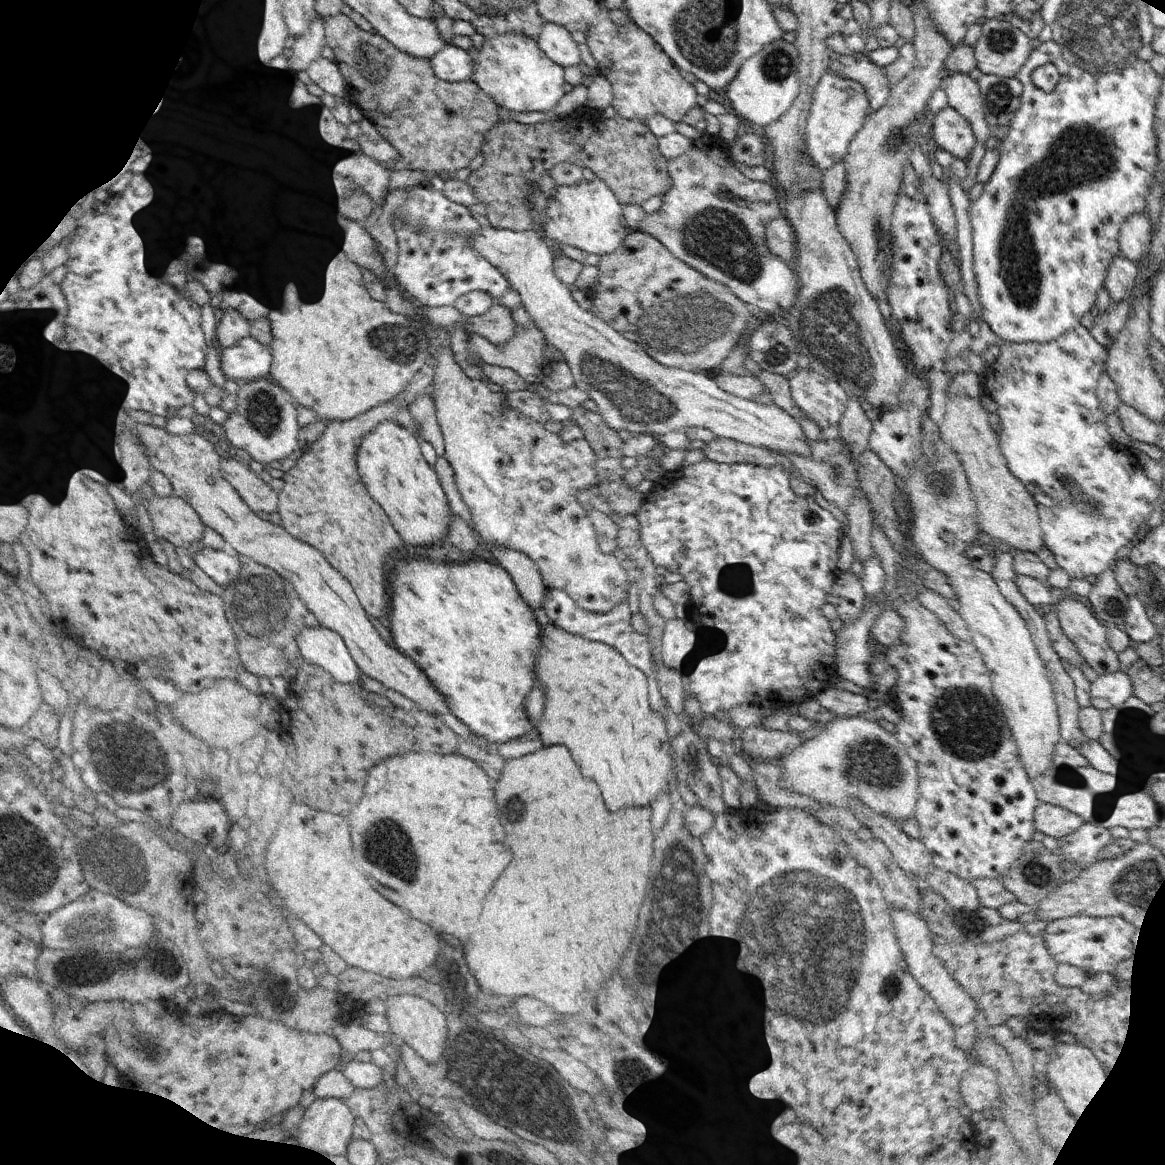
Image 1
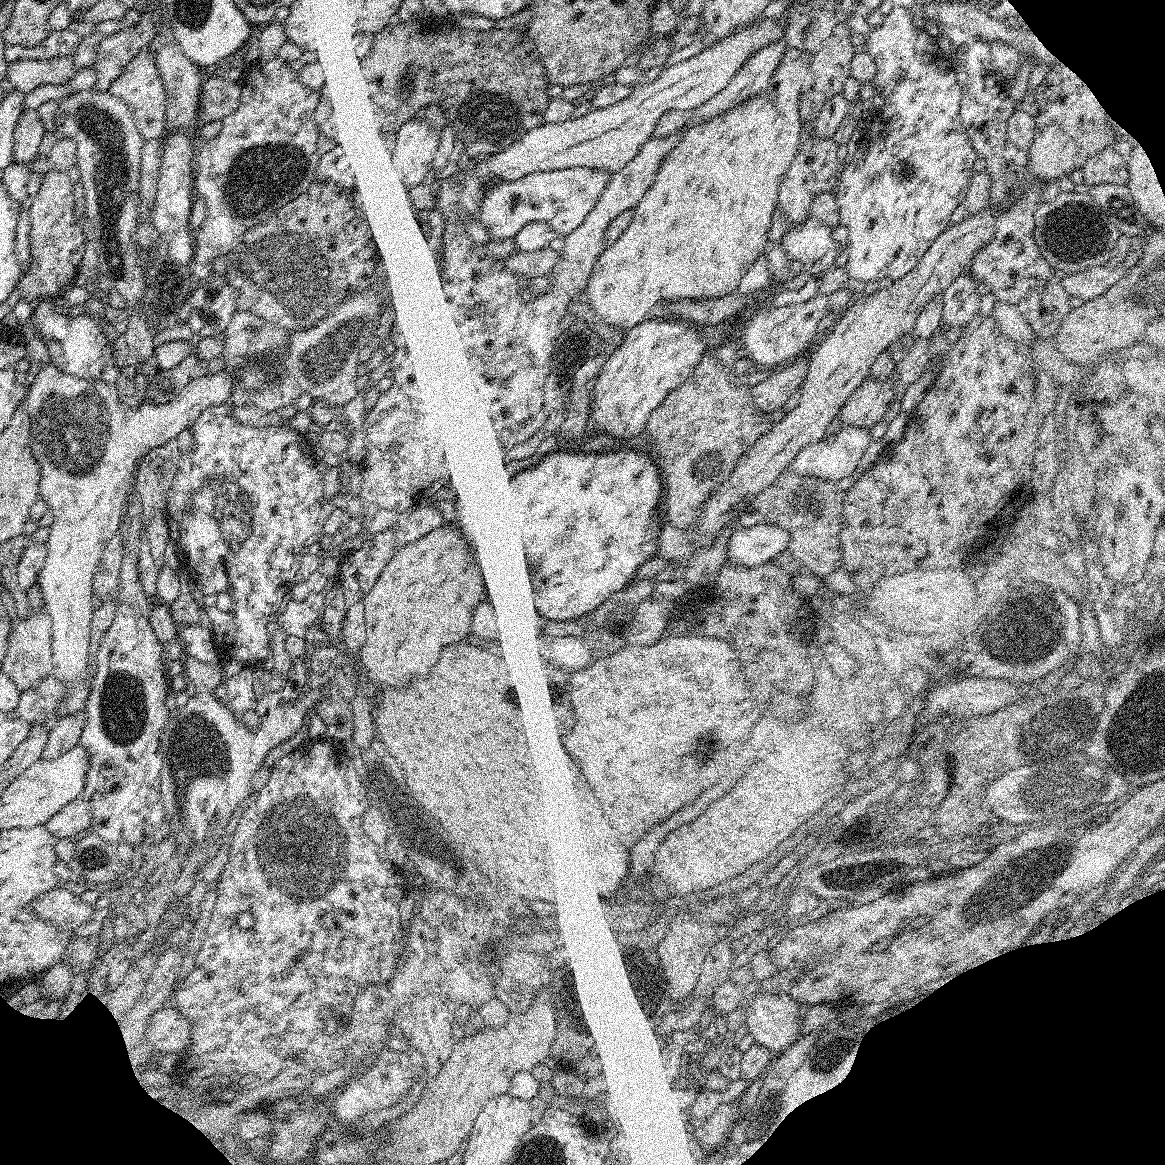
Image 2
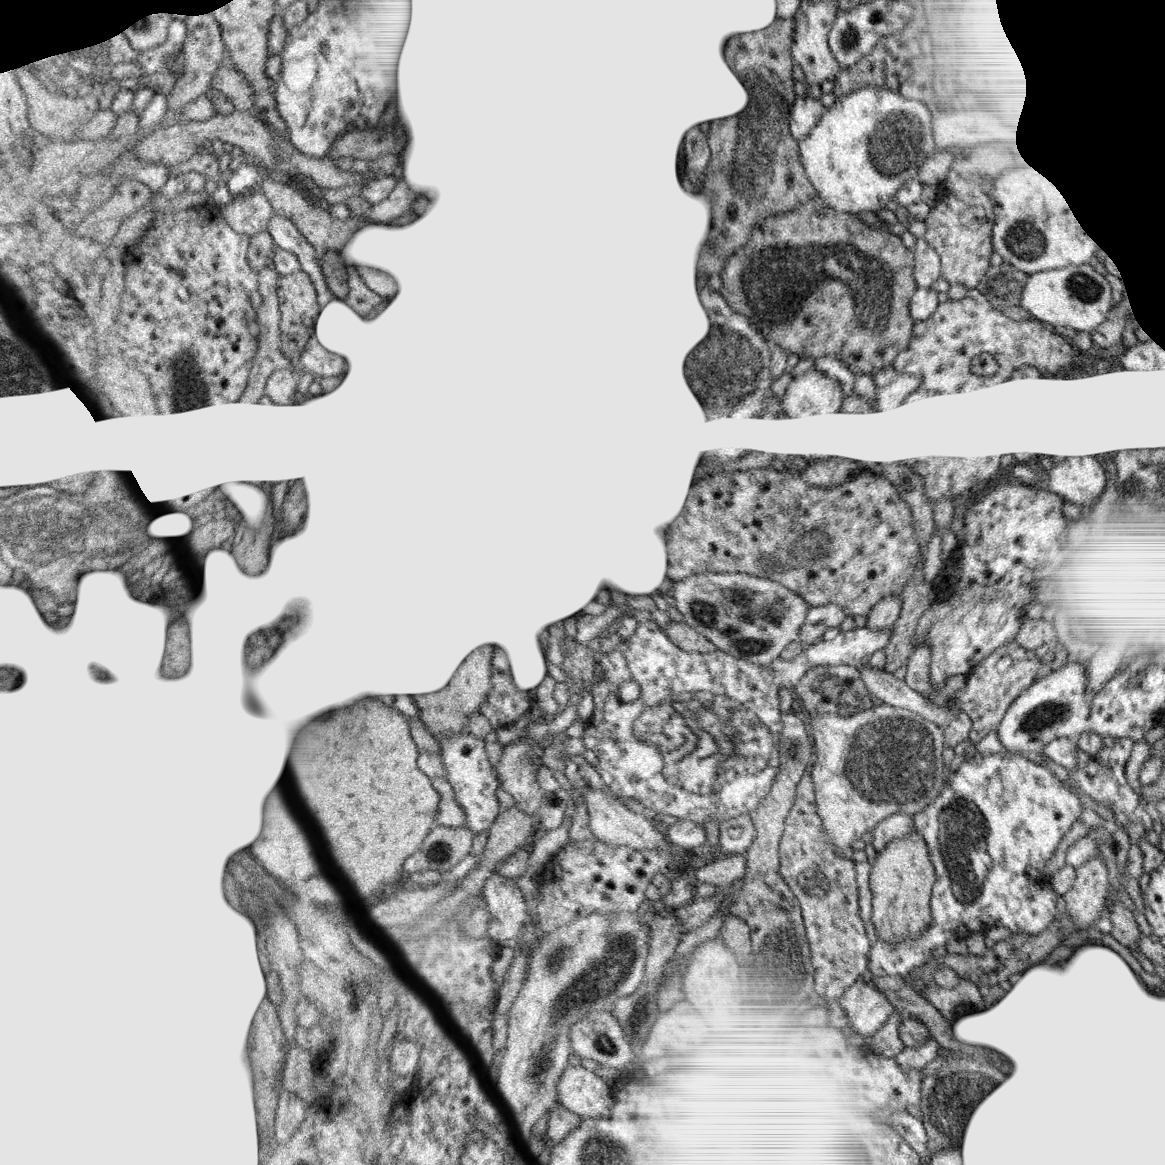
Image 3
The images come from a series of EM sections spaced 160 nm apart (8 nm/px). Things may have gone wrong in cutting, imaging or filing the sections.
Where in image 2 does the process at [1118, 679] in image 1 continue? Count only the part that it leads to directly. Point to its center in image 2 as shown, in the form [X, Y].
[0, 693]

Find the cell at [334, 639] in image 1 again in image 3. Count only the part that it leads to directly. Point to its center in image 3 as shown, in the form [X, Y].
[281, 387]

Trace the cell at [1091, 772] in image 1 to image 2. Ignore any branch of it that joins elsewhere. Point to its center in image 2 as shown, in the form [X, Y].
[39, 793]

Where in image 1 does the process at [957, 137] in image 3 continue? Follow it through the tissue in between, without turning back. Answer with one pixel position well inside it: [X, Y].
[556, 42]

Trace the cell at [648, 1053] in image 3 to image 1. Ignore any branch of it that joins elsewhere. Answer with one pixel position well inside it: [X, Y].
[1053, 821]

